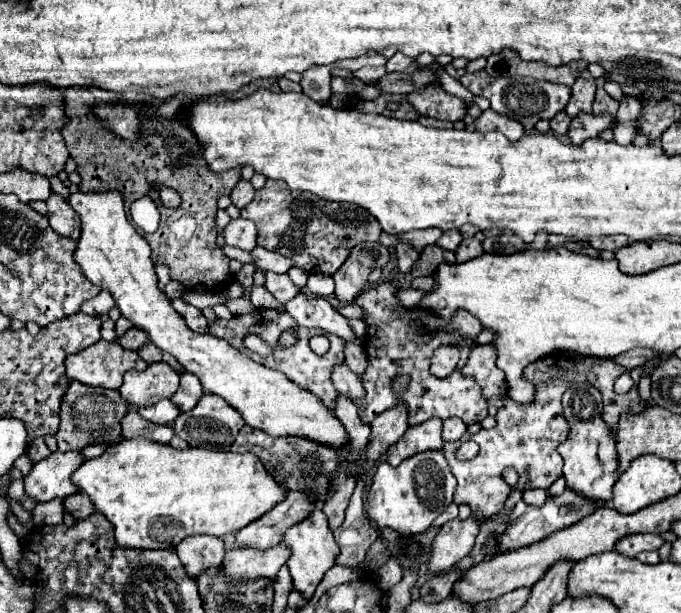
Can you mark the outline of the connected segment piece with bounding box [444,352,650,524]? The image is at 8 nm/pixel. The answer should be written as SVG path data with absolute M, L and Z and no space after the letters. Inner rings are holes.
M558 352L558 362L556 362L556 356L544 356L542 360L530 364L526 368L524 376L526 376L526 380L536 384L536 398L532 404L526 404L526 406L516 404L514 400L504 396L504 408L498 410L496 426L492 430L480 430L478 434L464 434L458 442L446 442L444 444L444 456L448 460L452 474L458 480L458 486L454 492L454 502L456 504L468 504L472 510L472 516L480 524L484 520L490 520L492 516L500 514L508 494L512 492L512 486L508 486L506 480L502 478L504 468L514 468L518 472L518 484L514 486L516 490L528 490L528 488L548 490L552 486L552 482L556 482L562 476L562 460L560 460L560 454L556 452L556 448L560 442L564 442L568 438L568 422L566 422L564 410L562 410L562 394L572 384L578 384L578 382L592 384L594 388L598 388L602 392L602 398L604 398L602 420L606 420L612 434L616 434L616 424L620 420L620 414L624 414L624 412L636 414L636 412L642 412L650 406L638 394L638 382L644 374L642 366L630 370L630 376L634 380L630 394L618 396L614 392L614 382L624 372L628 372L628 370L616 362L592 358L592 356L576 360L574 356L570 356L566 352ZM466 440L478 442L480 452L476 458L460 462L456 458L456 450Z

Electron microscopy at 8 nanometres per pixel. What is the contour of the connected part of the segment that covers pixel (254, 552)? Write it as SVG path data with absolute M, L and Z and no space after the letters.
M276 544L268 550L258 550L250 546L238 546L228 550L224 556L224 570L232 578L276 578L278 570L286 564L290 552L284 544Z

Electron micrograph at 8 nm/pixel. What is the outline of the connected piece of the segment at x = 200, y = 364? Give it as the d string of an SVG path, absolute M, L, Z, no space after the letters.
M74 192L68 198L68 204L82 220L82 236L76 246L74 260L84 270L86 278L108 290L122 316L142 328L160 350L172 354L186 372L198 376L204 392L222 396L244 416L248 426L274 438L298 436L318 444L328 444L336 450L350 444L348 432L336 418L334 410L326 408L316 394L290 382L282 372L256 364L246 354L232 348L226 340L212 334L192 332L186 326L182 316L172 308L170 298L158 290L158 278L150 260L150 246L128 222L120 192Z

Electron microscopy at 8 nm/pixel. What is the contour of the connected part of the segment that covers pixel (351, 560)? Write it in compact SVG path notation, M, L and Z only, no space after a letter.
M360 478L354 496L350 500L350 506L346 510L346 520L340 528L334 530L334 538L336 544L340 546L340 554L336 558L338 564L352 566L352 568L356 568L364 560L368 548L378 538L374 526L370 524L364 512L364 484Z

